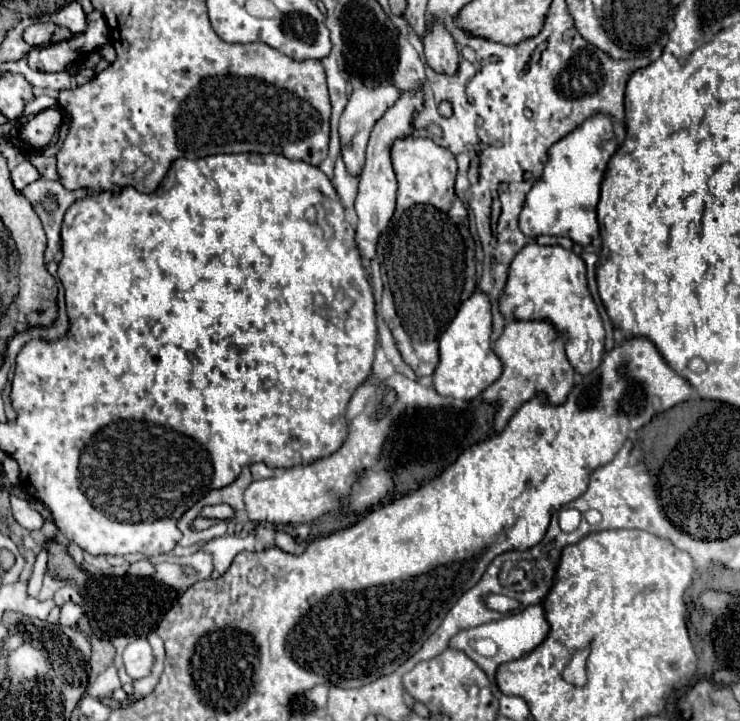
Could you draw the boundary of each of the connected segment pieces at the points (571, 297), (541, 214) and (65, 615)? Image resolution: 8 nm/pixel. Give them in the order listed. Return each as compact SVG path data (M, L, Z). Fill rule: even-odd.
M526 244L510 264L508 282L498 302L500 314L504 318L510 318L516 306L526 304L526 298L534 302L534 318L550 322L562 336L566 356L578 376L586 376L600 366L605 350L605 329L602 328L598 308L590 296L586 284L586 266L580 256L576 256L572 250L566 250L562 246ZM586 352L590 352L592 356L590 362L580 360Z
M594 114L594 118L588 118L568 136L550 146L544 172L526 194L526 202L520 212L520 230L534 238L540 234L568 236L576 244L588 246L600 230L596 220L596 204L608 160L616 150L618 142L612 130L610 114Z
M68 602L68 604L62 606L62 610L60 610L60 624L76 630L80 616L82 616L82 606L78 606L78 604L74 604L74 602Z

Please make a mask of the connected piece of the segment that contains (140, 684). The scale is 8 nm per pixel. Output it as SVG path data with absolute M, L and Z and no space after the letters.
M152 632L148 636L148 642L150 642L150 646L154 650L155 662L148 678L142 678L142 680L136 680L134 682L134 696L136 698L144 698L146 694L150 694L154 690L154 686L158 684L159 678L164 670L165 649L162 640L160 640L160 636L156 632Z

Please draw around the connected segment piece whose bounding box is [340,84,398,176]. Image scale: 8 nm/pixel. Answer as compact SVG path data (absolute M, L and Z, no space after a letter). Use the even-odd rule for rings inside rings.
M392 84L386 86L378 86L378 88L354 88L352 96L348 100L348 106L340 118L340 142L342 142L342 158L346 164L346 170L352 176L360 176L362 166L364 166L364 152L366 152L366 144L370 138L370 132L374 128L374 124L382 118L382 114L398 100L398 90Z

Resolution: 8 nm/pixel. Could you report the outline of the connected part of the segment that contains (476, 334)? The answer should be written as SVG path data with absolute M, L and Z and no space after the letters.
M474 292L458 310L452 324L440 338L440 362L434 370L432 384L440 396L452 396L462 400L472 400L494 384L502 374L502 362L492 352L492 312L490 300L484 292Z

